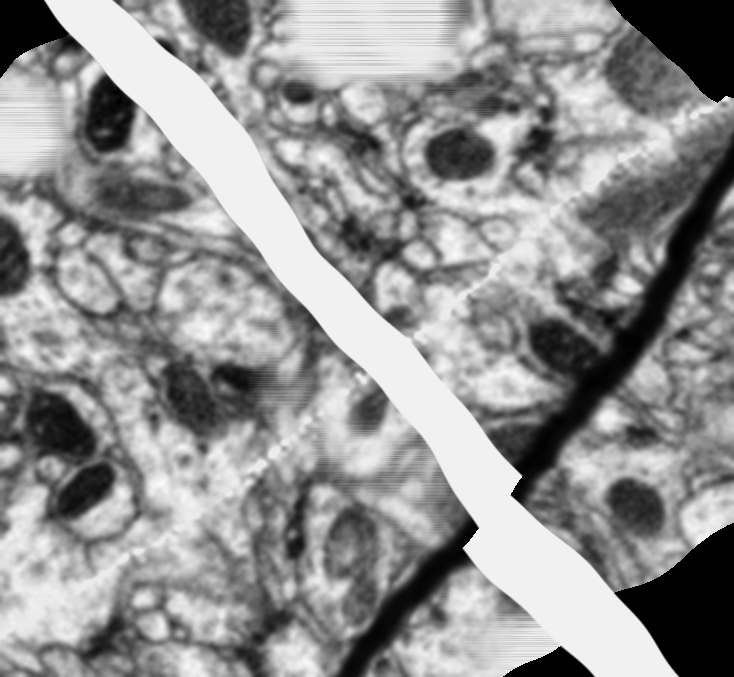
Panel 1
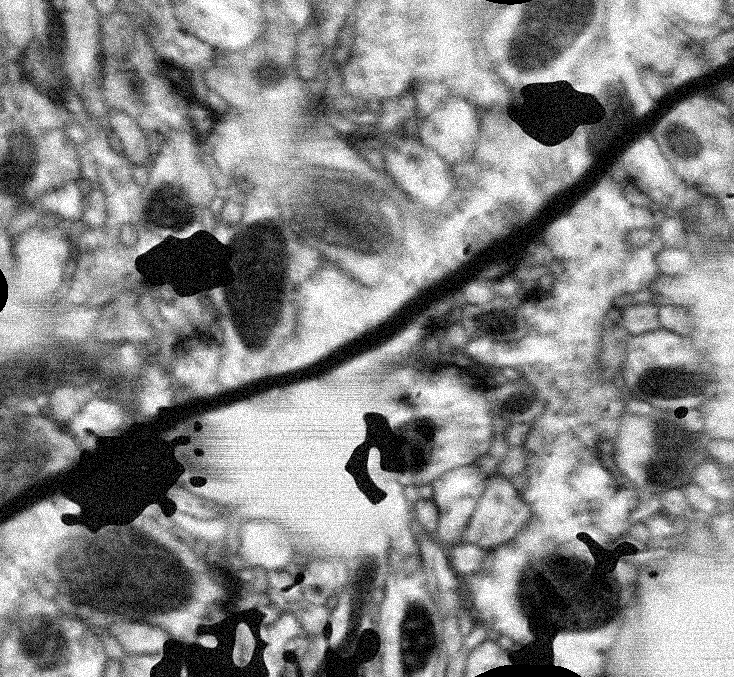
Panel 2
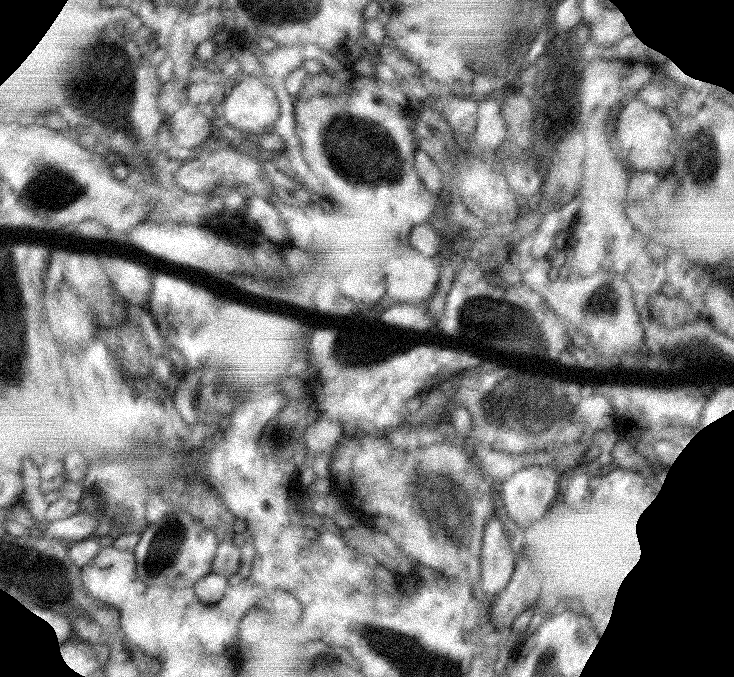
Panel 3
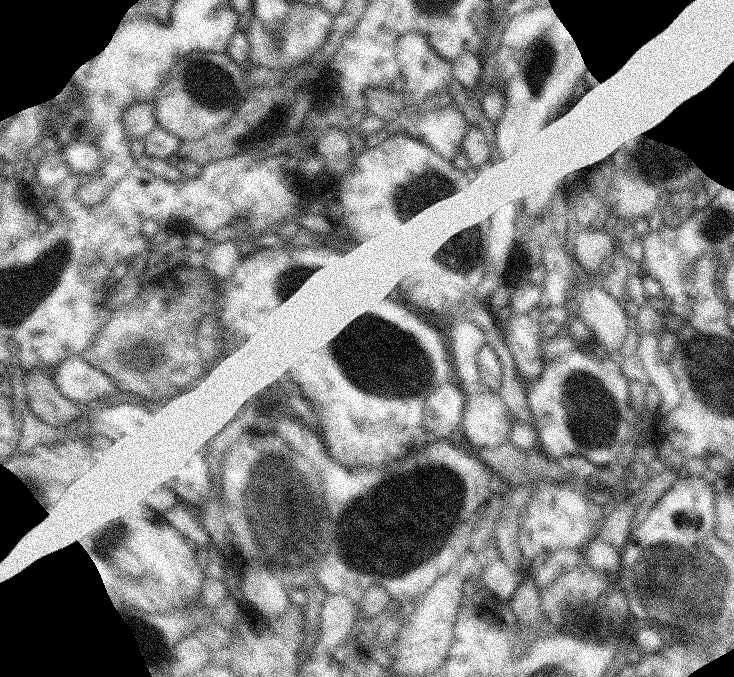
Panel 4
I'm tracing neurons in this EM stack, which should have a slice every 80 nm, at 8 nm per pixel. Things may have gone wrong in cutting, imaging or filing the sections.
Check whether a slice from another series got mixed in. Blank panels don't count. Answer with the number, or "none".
none

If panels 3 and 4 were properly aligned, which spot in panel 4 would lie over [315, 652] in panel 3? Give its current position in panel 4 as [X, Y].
[44, 213]

